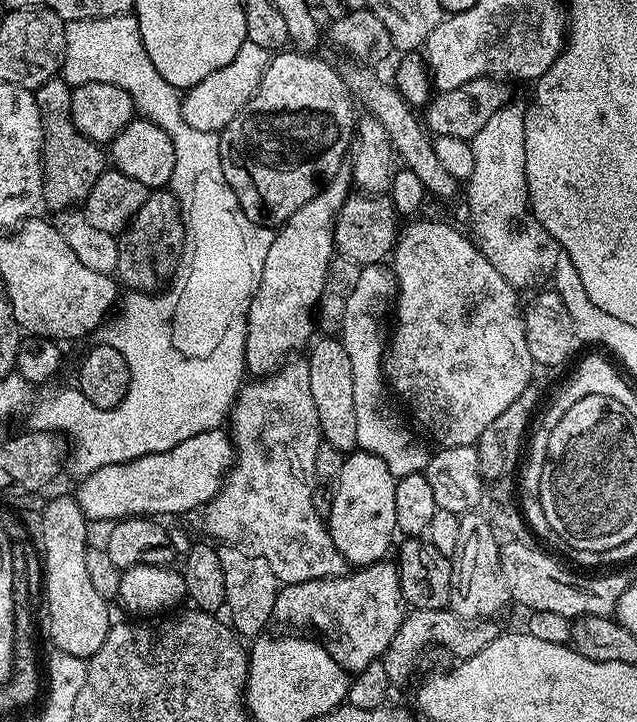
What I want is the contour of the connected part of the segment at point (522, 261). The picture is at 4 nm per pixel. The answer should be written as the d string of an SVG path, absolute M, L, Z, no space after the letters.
M513 102L498 110L482 130L472 139L476 175L467 183L466 198L470 214L470 236L473 243L510 282L510 286L523 290L535 280L551 277L558 258L562 255L558 242L534 218L528 201L526 186L526 130L524 129L525 105Z

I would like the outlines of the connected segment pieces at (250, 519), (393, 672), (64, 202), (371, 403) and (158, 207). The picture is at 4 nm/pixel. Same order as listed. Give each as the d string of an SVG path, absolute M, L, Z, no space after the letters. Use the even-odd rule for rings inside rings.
M296 359L281 364L271 376L249 379L236 395L236 403L230 413L230 435L236 458L232 471L224 478L220 493L202 512L204 528L213 536L213 541L247 548L266 558L281 585L334 578L345 575L350 568L348 560L342 558L338 546L334 546L330 538L325 517L312 504L312 494L318 487L314 454L322 443L322 437L318 406L314 406L314 398L310 394L310 366L307 359Z
M412 608L405 615L402 626L398 626L390 646L382 657L386 666L386 678L390 678L393 686L406 683L416 668L416 659L427 648L432 648L435 644L440 648L445 648L448 652L453 652L457 661L474 658L474 654L478 654L478 650L482 650L490 642L494 642L494 638L499 636L501 631L501 625L496 625L496 622L469 622L456 616L448 608L438 610Z
M63 78L46 81L40 88L35 89L35 94L44 131L42 200L54 211L60 212L63 208L74 207L75 204L77 207L88 197L94 182L98 182L98 178L106 170L106 152L101 145L83 136L74 126L70 118L72 88Z
M384 264L363 265L358 283L350 298L346 298L346 314L338 336L344 341L354 373L354 418L358 422L358 445L363 451L382 458L390 474L399 478L424 472L428 467L430 448L412 433L413 425L407 419L404 421L399 410L392 405L393 397L384 374L386 345L390 340L389 333L384 333L384 323L387 320L389 323L396 293L396 277L391 267Z
M170 190L149 191L146 202L142 202L142 210L138 210L127 228L119 233L116 245L118 266L115 275L119 283L133 292L159 293L175 276L186 256L184 215L175 194Z

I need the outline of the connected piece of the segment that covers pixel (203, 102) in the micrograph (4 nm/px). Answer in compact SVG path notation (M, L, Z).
M245 40L242 46L238 46L238 54L234 54L234 59L226 62L222 70L214 70L214 74L202 78L202 82L183 93L182 118L186 118L186 126L217 134L223 132L226 125L238 118L246 102L254 98L262 82L262 74L266 74L269 59L269 52L262 50L262 46L254 46L254 42Z

